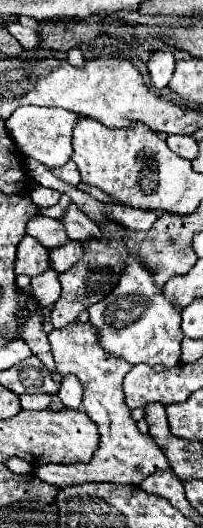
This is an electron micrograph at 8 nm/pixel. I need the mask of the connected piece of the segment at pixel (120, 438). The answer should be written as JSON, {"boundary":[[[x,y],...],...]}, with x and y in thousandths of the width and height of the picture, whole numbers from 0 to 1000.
{"boundary":[[[350,610],[320,621],[251,625],[241,633],[251,667],[281,689],[291,708],[369,708],[409,727],[409,780],[448,788],[448,795],[488,807],[498,837],[468,856],[448,879],[222,879],[182,883],[172,898],[281,924],[429,917],[429,913],[586,913],[586,917],[665,917],[685,920],[734,898],[773,890],[823,890],[833,871],[773,848],[764,833],[734,822],[695,822],[675,814],[665,795],[645,792],[645,777],[606,758],[606,712],[655,697],[616,682],[567,674],[527,674],[488,648],[468,644],[468,625],[419,614]]]}

